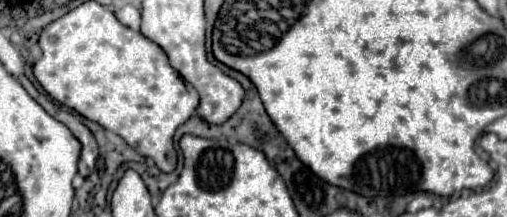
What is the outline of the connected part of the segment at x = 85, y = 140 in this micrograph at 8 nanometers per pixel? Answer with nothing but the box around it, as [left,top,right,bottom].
[18,74,98,176]

